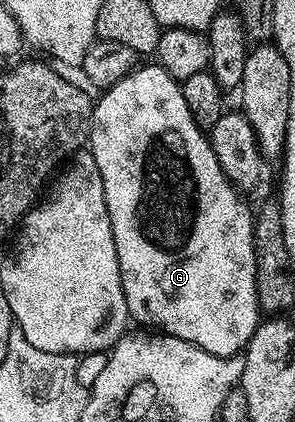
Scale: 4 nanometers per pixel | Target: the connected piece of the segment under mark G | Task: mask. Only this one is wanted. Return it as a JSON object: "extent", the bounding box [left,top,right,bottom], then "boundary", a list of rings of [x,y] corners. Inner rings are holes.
{"extent":[90,64,262,358],"boundary":[[[159,64],[152,66],[137,65],[136,69],[126,75],[118,84],[107,87],[92,107],[92,133],[90,149],[94,164],[102,176],[102,188],[106,192],[106,208],[110,212],[110,224],[114,232],[114,248],[118,252],[118,268],[122,280],[122,292],[126,296],[128,313],[141,322],[141,327],[168,334],[171,338],[181,338],[214,356],[230,358],[239,355],[254,336],[257,326],[262,321],[262,311],[256,295],[256,261],[254,260],[254,210],[248,207],[243,193],[232,185],[231,180],[222,172],[218,156],[208,143],[208,134],[200,129],[194,120],[190,108],[186,108],[186,96],[182,96],[180,82],[170,76]]]}

